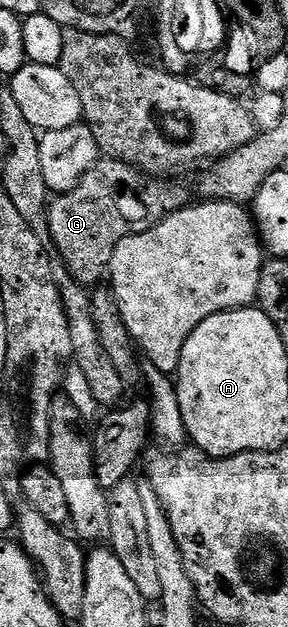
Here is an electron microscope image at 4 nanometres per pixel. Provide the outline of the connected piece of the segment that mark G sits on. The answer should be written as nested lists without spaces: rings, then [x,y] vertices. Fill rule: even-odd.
[[[101,160],[96,162],[94,168],[90,168],[90,172],[86,172],[86,176],[82,176],[82,180],[70,192],[51,199],[48,208],[48,234],[50,235],[50,242],[52,238],[53,243],[51,242],[51,245],[54,247],[54,250],[54,245],[56,245],[56,250],[60,253],[59,261],[67,267],[68,271],[70,271],[74,278],[81,284],[89,288],[95,287],[97,285],[95,282],[98,281],[100,277],[105,277],[108,265],[111,264],[112,257],[114,256],[114,248],[118,248],[118,244],[122,244],[122,240],[126,236],[146,232],[151,226],[158,225],[168,214],[172,214],[175,210],[183,210],[185,206],[189,205],[190,198],[188,198],[187,188],[180,182],[172,181],[176,180],[165,180],[163,177],[153,176],[133,166],[131,162],[122,162],[119,160]]]

